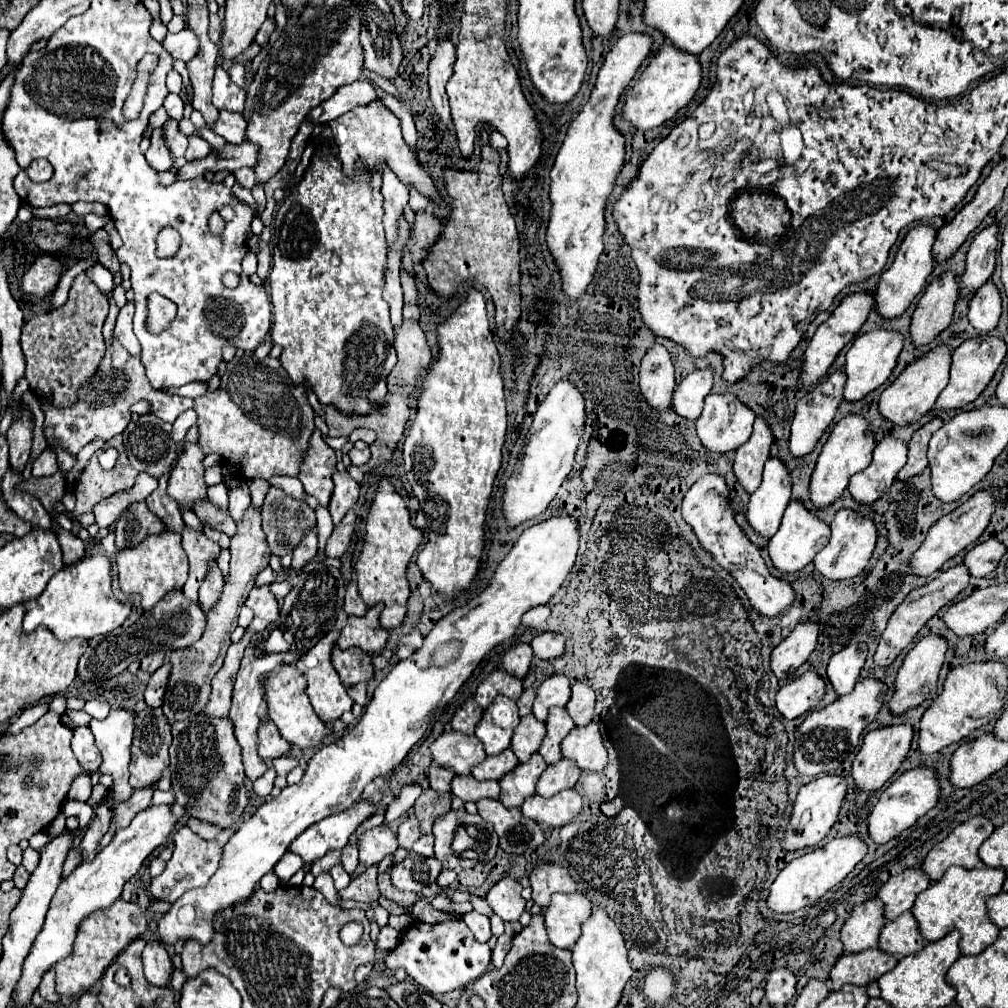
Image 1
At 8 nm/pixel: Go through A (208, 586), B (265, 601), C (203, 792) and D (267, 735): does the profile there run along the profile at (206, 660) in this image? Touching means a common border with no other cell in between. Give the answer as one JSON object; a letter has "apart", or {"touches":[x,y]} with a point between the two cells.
{"A":{"touches":[218,599]},"B":{"touches":[248,594]},"C":{"touches":[186,718]},"D":"apart"}

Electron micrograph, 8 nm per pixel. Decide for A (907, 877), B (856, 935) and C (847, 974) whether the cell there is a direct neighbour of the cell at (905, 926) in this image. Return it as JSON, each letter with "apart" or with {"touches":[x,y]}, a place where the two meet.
{"A":{"touches":[899,916]},"B":{"touches":[880,933]},"C":{"touches":[888,952]}}

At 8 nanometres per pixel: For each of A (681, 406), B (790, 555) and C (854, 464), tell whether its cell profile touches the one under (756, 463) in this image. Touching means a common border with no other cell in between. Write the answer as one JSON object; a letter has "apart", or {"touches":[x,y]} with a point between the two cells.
{"A":"apart","B":"apart","C":"apart"}

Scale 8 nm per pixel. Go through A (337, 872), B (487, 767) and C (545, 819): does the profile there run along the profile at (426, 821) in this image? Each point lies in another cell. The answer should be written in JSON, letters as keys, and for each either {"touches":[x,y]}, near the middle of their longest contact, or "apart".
{"A":"apart","B":"apart","C":"apart"}

